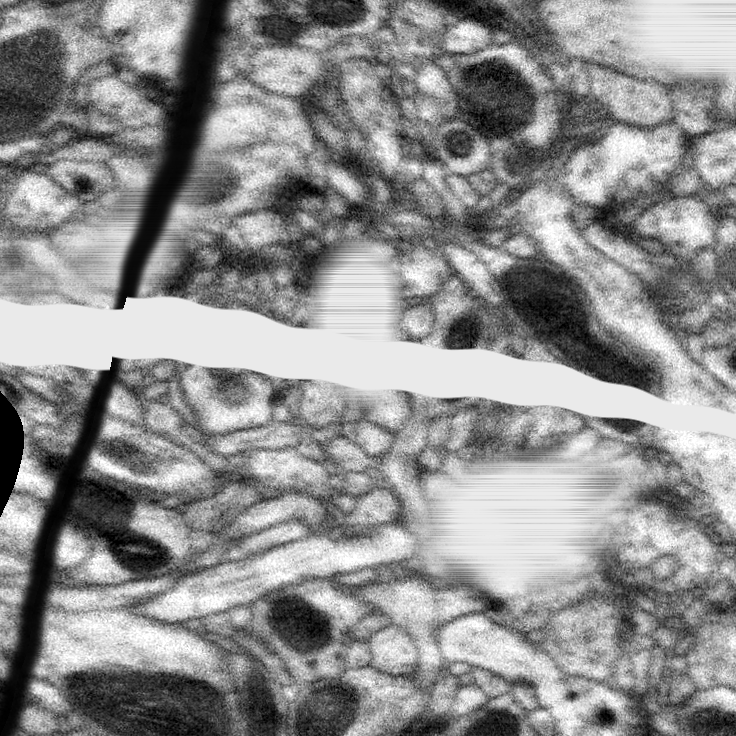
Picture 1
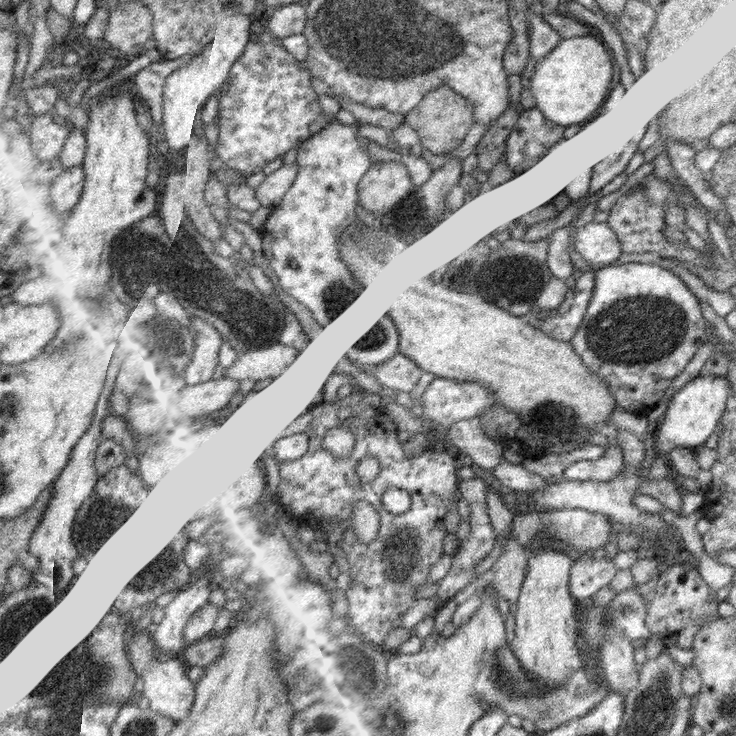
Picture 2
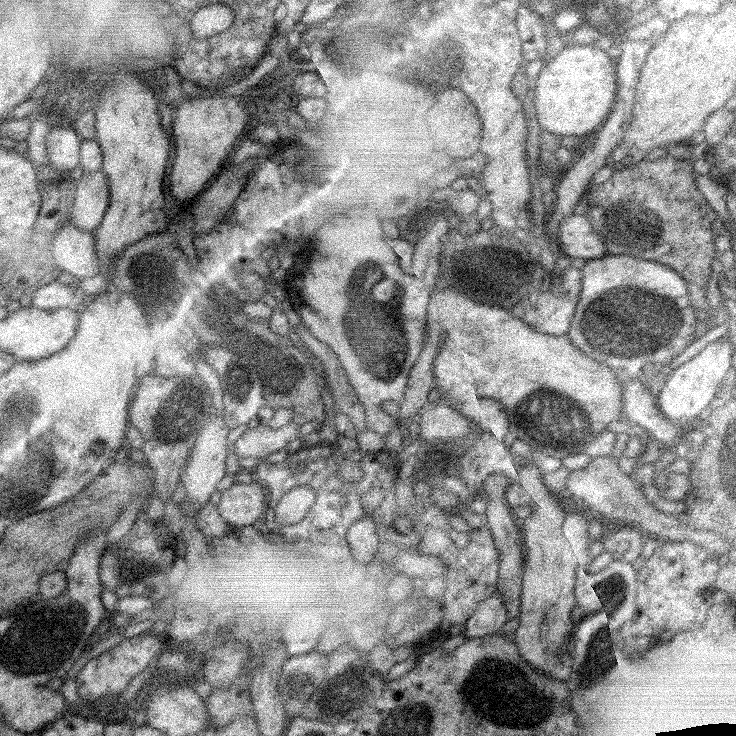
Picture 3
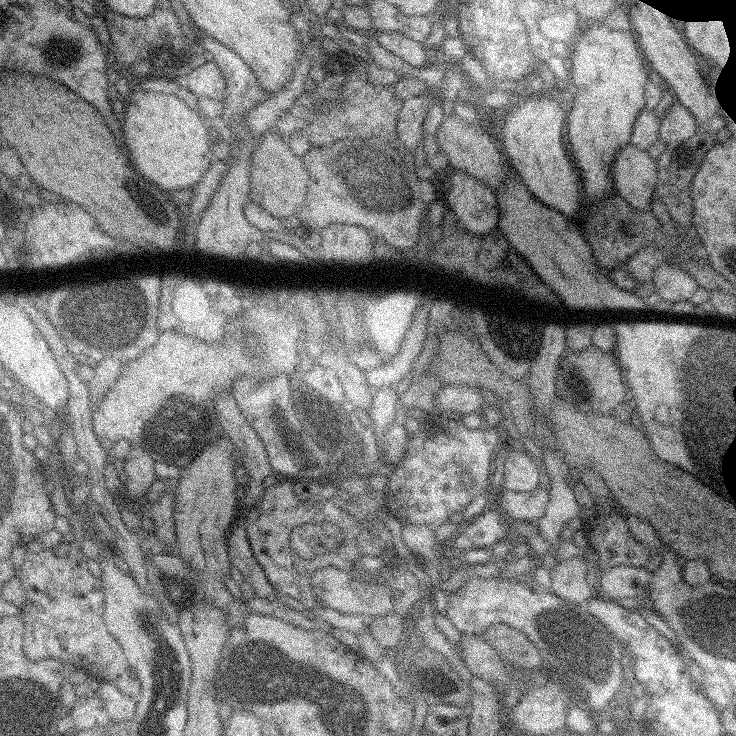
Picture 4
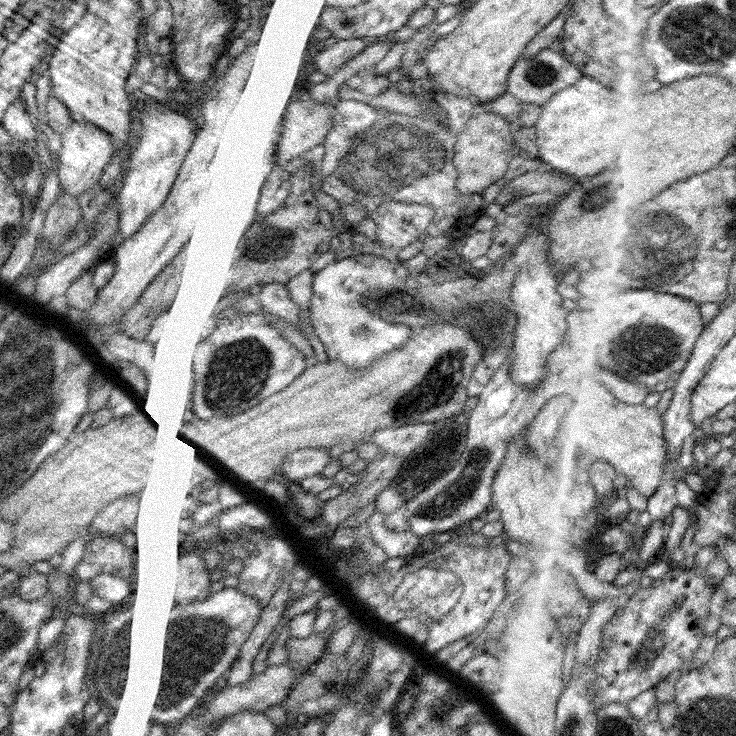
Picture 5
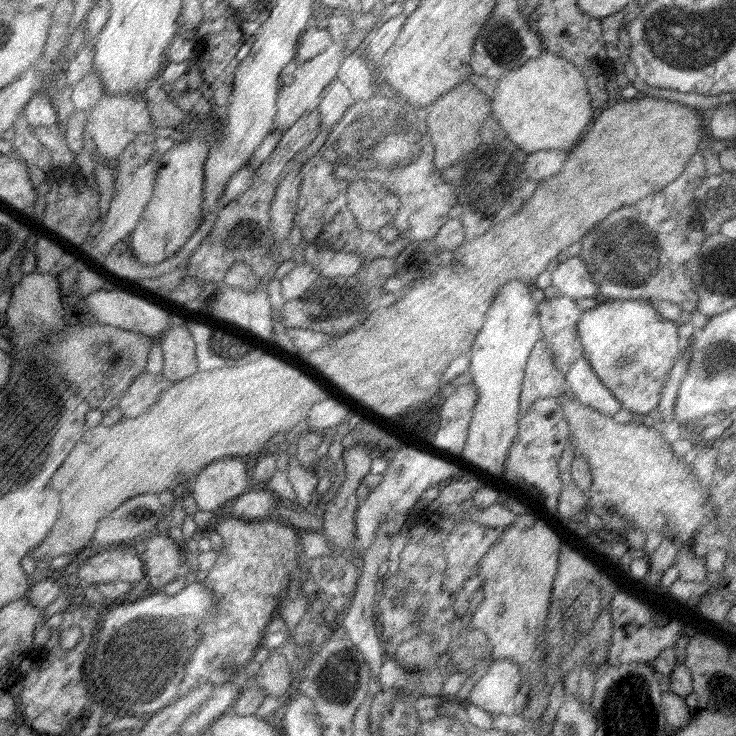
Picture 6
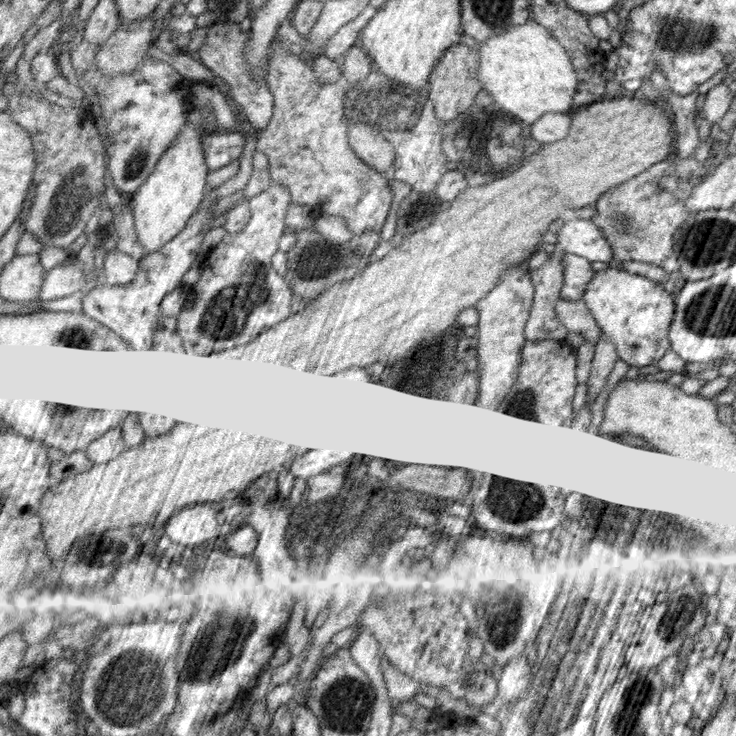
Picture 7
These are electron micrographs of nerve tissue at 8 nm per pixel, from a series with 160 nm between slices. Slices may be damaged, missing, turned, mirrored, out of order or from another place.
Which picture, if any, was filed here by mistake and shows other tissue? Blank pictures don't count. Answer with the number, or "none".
1

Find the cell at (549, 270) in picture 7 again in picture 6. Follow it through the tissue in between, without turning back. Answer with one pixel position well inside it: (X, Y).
(540, 379)

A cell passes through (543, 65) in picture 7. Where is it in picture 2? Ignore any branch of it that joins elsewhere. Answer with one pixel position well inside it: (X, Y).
(572, 82)

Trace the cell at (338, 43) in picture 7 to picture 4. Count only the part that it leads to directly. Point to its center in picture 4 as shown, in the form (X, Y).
(410, 122)

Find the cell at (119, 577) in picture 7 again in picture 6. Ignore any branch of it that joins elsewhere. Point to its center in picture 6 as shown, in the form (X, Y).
(163, 559)

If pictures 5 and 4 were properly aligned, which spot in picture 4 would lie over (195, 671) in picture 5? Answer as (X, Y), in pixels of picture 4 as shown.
(569, 663)

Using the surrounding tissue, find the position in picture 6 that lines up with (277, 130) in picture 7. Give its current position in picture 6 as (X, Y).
(277, 166)

